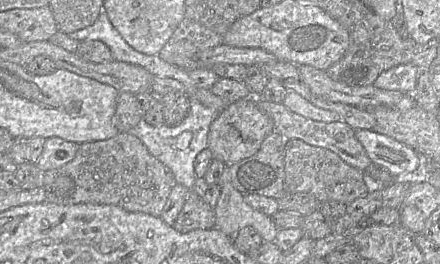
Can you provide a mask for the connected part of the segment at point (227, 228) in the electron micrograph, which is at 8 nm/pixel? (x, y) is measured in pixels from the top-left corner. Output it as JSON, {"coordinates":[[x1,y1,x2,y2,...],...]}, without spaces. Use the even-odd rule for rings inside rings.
{"coordinates":[[227,165,221,175,220,197,214,212,215,227,230,238,242,228,251,226,264,242,273,242,279,231,270,216,252,208,244,201,244,195,232,185]]}

